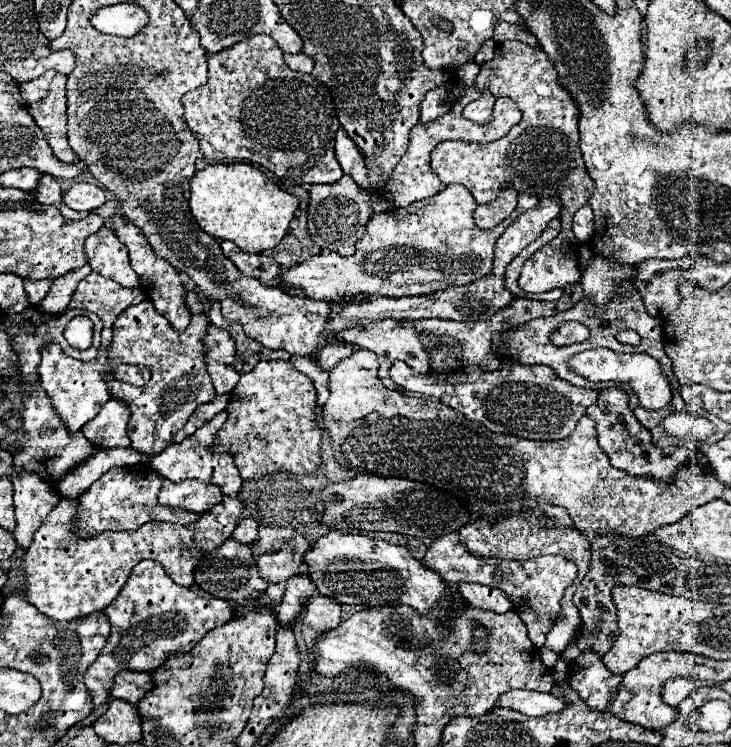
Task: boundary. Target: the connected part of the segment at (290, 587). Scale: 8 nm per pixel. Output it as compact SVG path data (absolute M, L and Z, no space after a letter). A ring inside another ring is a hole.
M292 575L288 581L286 581L286 591L284 591L284 597L282 597L282 603L276 607L278 611L278 621L282 625L290 625L298 613L302 611L306 599L310 595L314 595L316 587L314 587L314 581L310 581L310 575Z

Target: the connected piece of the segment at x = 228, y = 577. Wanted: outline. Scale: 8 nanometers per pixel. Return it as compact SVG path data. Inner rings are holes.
M228 539L228 541L224 541L224 545L214 549L206 557L206 561L196 569L194 579L200 585L200 589L204 589L206 593L210 593L218 599L236 601L236 603L242 603L246 599L258 599L260 595L264 595L266 585L268 585L256 571L256 563L252 559L250 547L236 543L234 539Z

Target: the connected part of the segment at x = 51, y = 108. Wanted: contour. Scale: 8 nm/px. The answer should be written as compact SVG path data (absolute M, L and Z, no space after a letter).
M56 73L48 97L30 105L28 111L44 131L54 155L64 163L78 163L78 157L70 149L66 137L66 75Z

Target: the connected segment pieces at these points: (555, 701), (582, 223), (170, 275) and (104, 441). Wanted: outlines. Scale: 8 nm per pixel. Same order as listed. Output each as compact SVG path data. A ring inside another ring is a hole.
M514 689L506 691L506 695L498 697L498 703L494 707L508 707L522 715L540 717L546 713L556 713L564 709L566 701L560 697L554 697L550 693L538 693L538 691L526 691L526 689Z
M582 205L580 211L574 215L574 235L578 241L588 241L594 231L594 217L588 205Z
M114 217L114 233L116 233L118 239L128 247L128 251L130 251L130 265L132 265L132 269L140 275L140 287L142 287L142 291L148 295L148 299L154 303L156 311L158 311L160 315L164 315L164 317L170 321L170 325L174 325L174 331L184 331L186 325L190 323L190 313L188 313L188 309L184 307L186 289L184 289L182 283L180 283L178 271L176 271L168 261L164 261L162 257L158 257L158 255L152 251L152 247L148 245L146 237L142 235L142 231L140 231L136 225L126 223L126 221L122 221L120 217Z
M112 397L100 409L100 413L82 427L82 433L96 449L130 447L128 421L130 421L130 411L126 403Z

